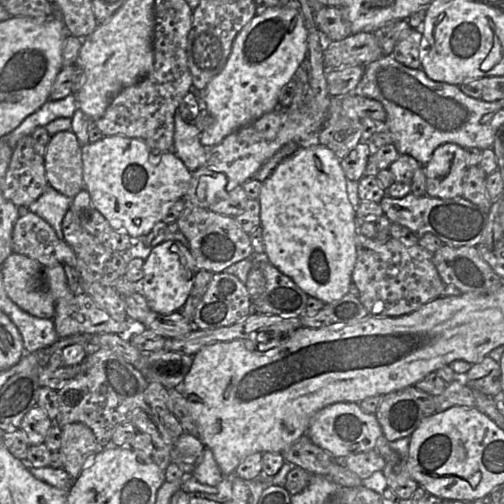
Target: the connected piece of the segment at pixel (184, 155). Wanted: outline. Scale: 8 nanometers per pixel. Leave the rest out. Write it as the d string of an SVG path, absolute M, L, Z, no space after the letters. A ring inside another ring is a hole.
M177 108L174 114L174 153L190 172L205 165L212 147L201 144L198 128L186 123Z

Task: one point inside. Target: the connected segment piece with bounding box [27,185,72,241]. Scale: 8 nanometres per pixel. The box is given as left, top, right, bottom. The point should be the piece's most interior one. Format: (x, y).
(51, 206)

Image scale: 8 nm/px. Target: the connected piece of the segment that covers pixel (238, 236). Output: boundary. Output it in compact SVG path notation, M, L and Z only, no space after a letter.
M186 201L186 206L177 219L177 223L179 231L189 241L190 252L199 270L215 274L225 271L227 267L240 260L252 258L254 251L250 238L233 216L218 214Z

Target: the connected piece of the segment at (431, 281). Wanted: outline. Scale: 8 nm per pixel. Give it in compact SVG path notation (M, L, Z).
M356 216L356 249L357 249L357 260L355 267L352 272L352 281L356 284L357 288L359 289L359 300L367 310L368 314L373 317L398 317L410 312L415 311L416 309L420 308L422 305L426 304L427 302L442 296L442 292L444 290L445 284L441 280L436 270L436 267L433 263L433 255L428 252L426 249L421 247L419 244L415 245L406 245L405 242L391 237L385 242L381 242L376 238L368 238L361 233L360 225L364 221L358 221Z

